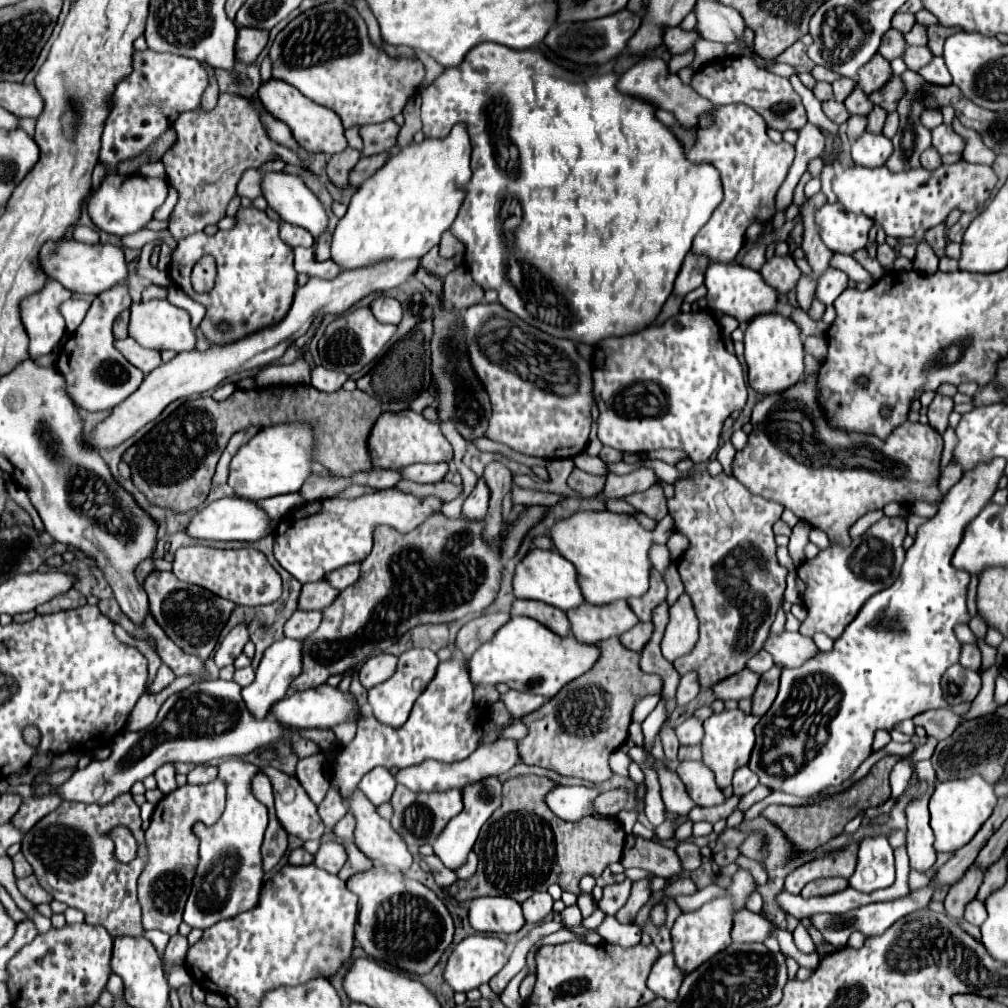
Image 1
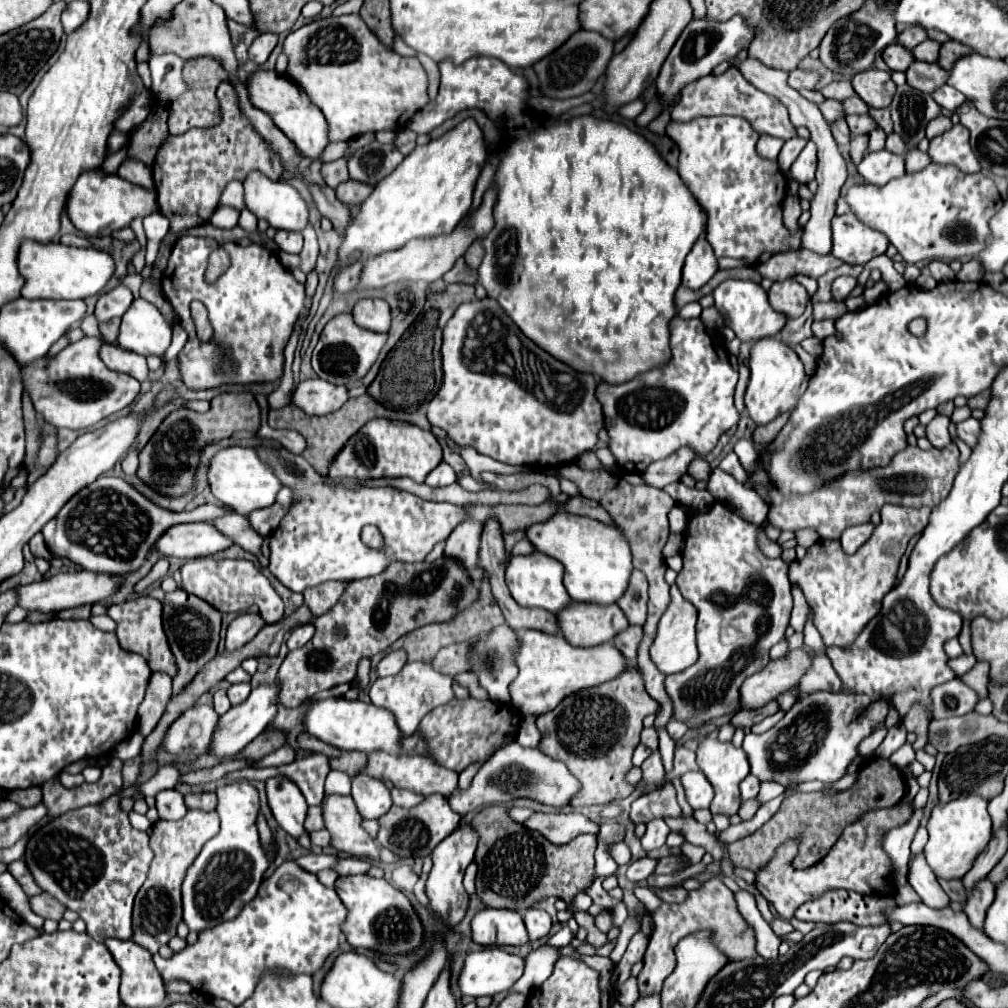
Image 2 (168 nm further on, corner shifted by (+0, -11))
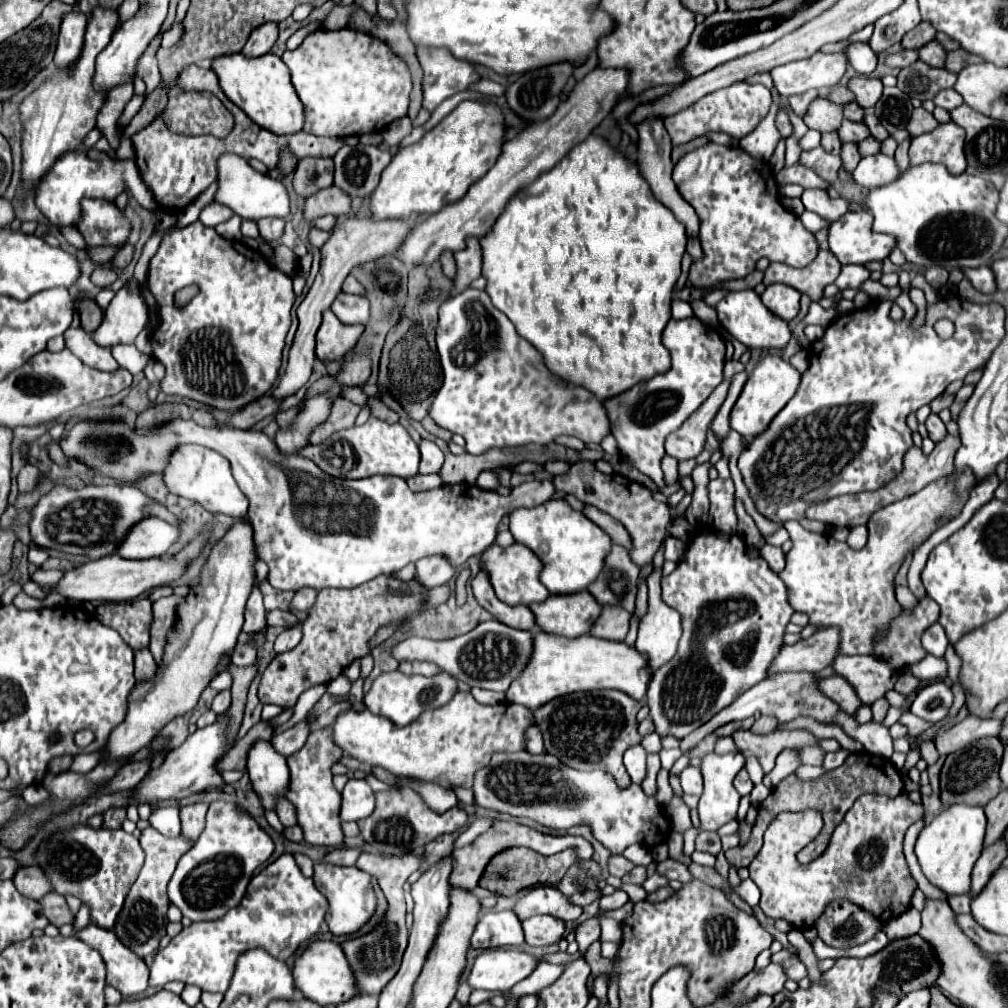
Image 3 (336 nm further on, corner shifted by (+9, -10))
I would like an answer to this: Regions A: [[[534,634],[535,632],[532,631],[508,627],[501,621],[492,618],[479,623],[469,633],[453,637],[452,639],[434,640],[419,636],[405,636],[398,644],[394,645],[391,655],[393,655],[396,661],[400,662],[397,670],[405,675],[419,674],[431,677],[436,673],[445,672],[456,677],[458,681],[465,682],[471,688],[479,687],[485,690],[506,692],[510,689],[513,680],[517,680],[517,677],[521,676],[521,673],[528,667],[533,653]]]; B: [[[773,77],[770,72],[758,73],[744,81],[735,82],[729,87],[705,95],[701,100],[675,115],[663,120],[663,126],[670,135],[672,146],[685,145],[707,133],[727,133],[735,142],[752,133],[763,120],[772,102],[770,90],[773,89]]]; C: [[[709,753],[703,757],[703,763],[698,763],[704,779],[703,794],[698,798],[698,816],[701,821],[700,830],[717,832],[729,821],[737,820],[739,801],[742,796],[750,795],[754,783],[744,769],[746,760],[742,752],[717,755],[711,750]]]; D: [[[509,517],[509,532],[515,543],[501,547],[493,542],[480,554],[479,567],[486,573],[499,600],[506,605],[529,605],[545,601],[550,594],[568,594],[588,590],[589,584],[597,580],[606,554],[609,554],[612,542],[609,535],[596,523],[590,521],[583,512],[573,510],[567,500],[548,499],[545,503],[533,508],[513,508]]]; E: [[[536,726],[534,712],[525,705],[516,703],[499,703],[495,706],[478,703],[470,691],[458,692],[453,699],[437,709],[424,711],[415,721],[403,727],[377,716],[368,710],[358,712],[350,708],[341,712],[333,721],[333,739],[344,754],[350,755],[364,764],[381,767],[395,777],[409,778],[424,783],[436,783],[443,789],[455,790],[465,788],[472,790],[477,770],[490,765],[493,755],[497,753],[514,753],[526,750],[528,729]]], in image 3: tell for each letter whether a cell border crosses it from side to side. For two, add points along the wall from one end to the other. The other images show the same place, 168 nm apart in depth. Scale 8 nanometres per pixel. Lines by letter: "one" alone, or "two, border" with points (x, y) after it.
A: two, border (400, 662), (424, 660), (432, 662), (441, 671)
B: two, border (743, 81), (751, 84), (763, 84), (769, 90)
C: two, border (743, 768), (733, 779), (734, 788), (742, 795)
D: two, border (515, 542), (524, 544), (539, 559), (542, 565), (539, 571), (539, 580), (550, 593)
E: one

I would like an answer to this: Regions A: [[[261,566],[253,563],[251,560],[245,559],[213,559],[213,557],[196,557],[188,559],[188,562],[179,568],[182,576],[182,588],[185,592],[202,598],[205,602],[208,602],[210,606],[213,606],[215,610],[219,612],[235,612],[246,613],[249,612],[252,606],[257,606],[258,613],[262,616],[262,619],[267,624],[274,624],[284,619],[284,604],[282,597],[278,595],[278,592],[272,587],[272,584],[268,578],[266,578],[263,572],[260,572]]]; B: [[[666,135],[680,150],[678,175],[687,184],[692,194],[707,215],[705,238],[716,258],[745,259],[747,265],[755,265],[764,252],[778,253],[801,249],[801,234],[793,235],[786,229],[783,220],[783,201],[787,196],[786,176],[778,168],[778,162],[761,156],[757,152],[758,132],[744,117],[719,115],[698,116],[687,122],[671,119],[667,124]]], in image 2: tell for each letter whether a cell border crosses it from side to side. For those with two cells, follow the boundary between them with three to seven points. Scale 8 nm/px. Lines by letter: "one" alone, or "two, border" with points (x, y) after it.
A: one
B: one

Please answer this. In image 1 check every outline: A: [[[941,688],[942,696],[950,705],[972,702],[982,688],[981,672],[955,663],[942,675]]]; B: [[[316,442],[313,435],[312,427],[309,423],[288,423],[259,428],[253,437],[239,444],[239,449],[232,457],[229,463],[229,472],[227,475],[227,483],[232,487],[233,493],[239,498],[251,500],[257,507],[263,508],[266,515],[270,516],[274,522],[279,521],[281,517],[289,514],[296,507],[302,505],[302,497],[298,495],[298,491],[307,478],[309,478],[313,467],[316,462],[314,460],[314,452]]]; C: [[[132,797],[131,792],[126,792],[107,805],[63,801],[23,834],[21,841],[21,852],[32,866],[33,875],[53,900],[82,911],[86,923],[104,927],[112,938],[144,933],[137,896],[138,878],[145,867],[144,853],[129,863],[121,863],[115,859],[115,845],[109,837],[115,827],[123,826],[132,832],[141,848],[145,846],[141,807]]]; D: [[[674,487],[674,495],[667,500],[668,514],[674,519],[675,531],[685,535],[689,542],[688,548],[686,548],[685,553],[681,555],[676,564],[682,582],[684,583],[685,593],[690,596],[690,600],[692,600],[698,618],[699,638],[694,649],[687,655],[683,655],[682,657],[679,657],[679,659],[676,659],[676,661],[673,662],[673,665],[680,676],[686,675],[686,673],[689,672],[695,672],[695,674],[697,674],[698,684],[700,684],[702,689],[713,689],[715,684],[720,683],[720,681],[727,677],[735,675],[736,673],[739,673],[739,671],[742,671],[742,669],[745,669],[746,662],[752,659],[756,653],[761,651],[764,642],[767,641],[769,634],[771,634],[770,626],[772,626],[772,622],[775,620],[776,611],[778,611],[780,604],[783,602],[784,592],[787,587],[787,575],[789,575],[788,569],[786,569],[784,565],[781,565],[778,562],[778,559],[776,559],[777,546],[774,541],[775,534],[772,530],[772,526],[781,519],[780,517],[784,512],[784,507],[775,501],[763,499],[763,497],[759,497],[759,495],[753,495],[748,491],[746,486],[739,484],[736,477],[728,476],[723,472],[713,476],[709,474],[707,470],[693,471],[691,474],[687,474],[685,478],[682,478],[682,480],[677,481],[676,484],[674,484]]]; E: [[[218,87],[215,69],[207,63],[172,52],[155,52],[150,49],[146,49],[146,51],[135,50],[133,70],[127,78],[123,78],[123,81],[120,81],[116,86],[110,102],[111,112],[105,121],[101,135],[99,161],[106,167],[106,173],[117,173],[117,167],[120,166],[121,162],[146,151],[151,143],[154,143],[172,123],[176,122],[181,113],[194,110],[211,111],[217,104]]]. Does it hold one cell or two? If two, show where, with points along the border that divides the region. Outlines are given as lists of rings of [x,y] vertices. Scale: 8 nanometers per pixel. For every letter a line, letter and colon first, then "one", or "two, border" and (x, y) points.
A: one
B: two, border (297, 492), (287, 492), (252, 501)
C: one
D: one
E: two, border (201, 62), (208, 75), (208, 83), (200, 97), (201, 109)

